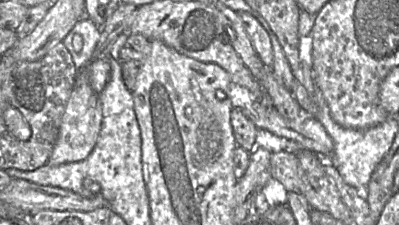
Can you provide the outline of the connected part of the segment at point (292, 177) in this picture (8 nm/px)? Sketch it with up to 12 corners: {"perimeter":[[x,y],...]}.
{"perimeter":[[271,153],[272,179],[301,192],[302,169],[295,154]]}

